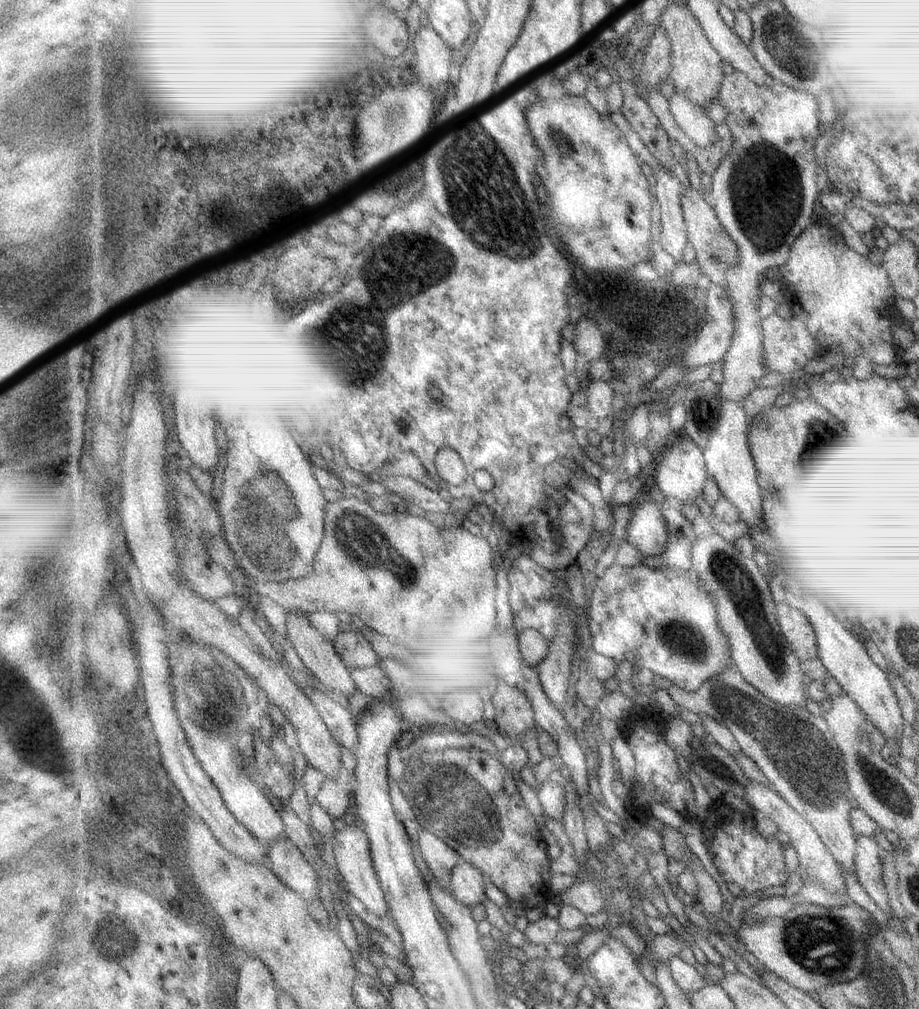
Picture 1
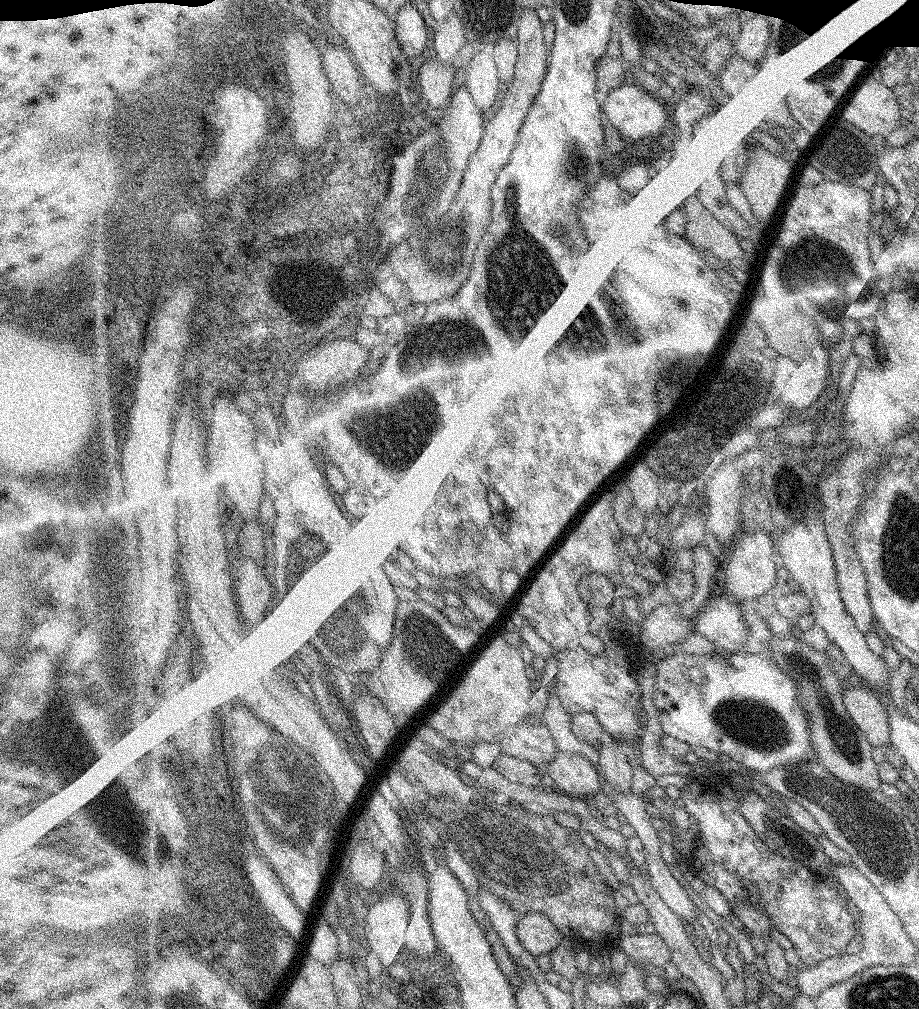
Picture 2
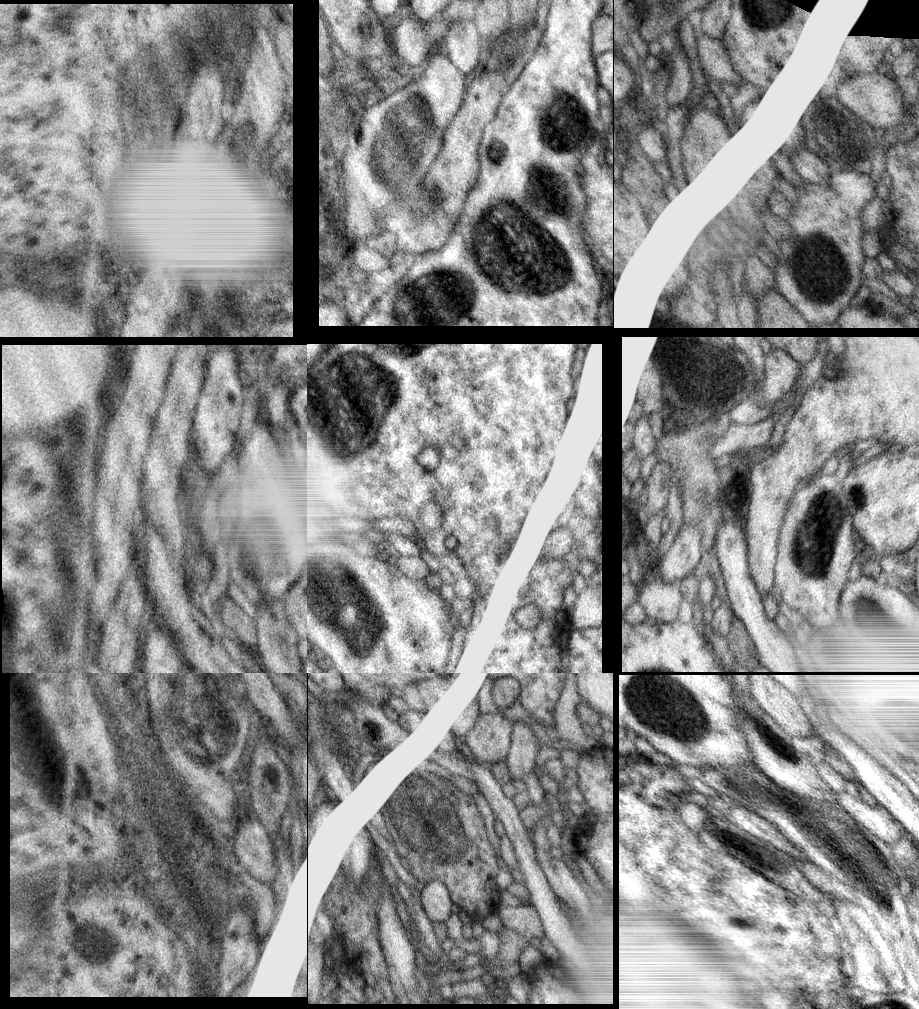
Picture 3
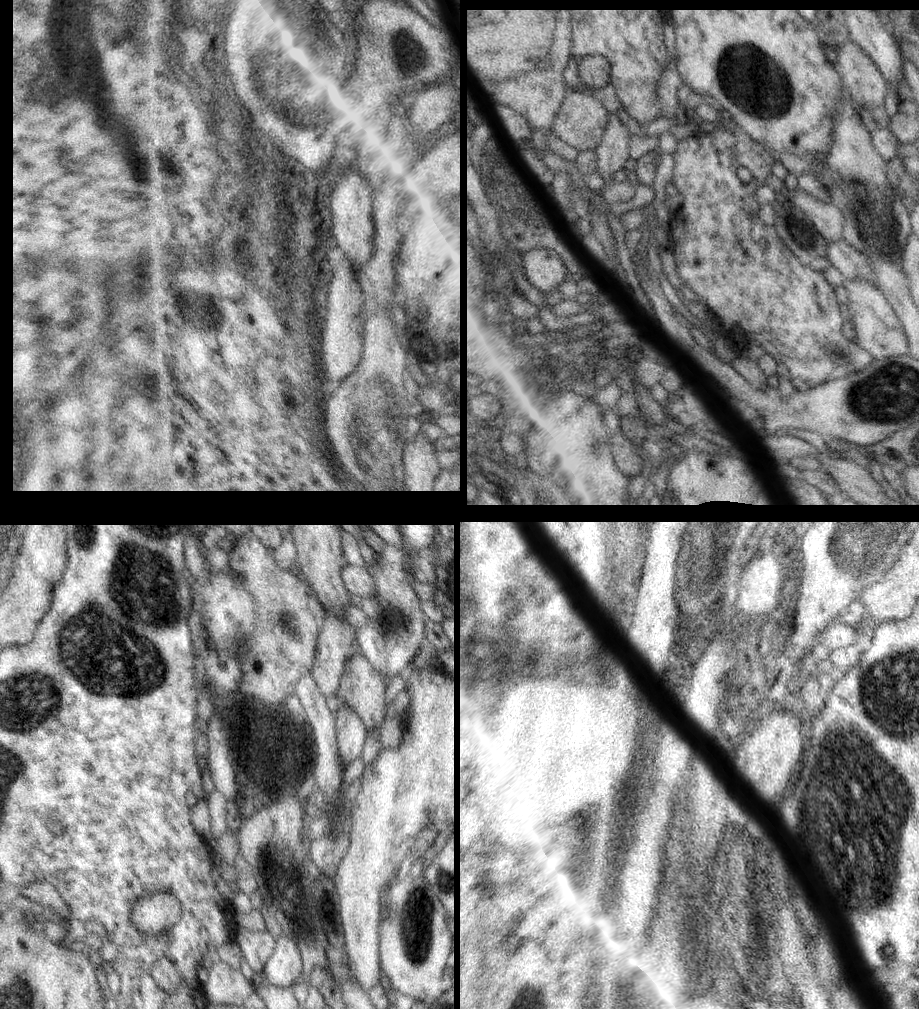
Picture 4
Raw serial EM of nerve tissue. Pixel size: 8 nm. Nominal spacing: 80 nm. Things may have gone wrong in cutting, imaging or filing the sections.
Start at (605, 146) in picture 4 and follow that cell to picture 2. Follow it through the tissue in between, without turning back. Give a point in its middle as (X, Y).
(616, 766)

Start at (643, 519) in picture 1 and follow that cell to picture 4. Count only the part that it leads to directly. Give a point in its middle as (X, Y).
(282, 1004)

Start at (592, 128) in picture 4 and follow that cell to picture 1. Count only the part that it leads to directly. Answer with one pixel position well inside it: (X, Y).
(514, 714)

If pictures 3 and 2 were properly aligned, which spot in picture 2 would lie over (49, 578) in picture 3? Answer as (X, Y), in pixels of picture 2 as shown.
(106, 631)

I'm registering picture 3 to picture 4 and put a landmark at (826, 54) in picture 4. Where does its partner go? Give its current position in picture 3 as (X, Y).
(742, 684)

